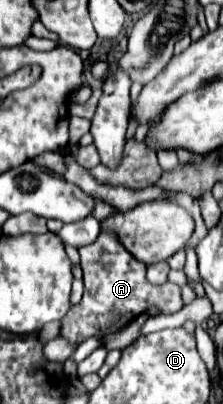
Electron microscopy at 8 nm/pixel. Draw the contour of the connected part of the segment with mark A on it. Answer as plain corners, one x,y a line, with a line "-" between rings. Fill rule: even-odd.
102,233
92,245
80,247
80,265
84,271
84,297
78,305
74,305
62,319
62,333
68,341
72,343
82,343
88,337
104,337
110,333
120,331
124,325
128,325
128,321
132,321
134,317
138,317
140,313
144,313
146,309
150,309
152,305
160,309
160,313
176,313
184,307
182,295
180,295
180,285
176,283
162,283
162,285
152,285
146,279
146,265
136,261
122,245
120,241
116,241
114,233

